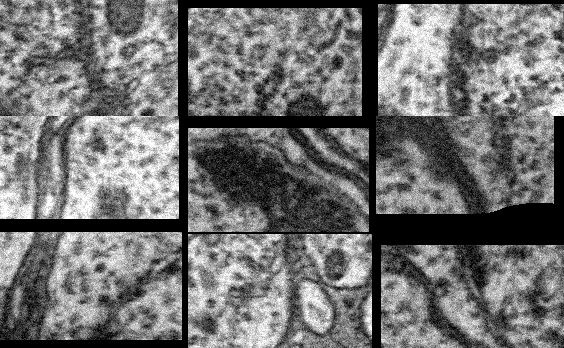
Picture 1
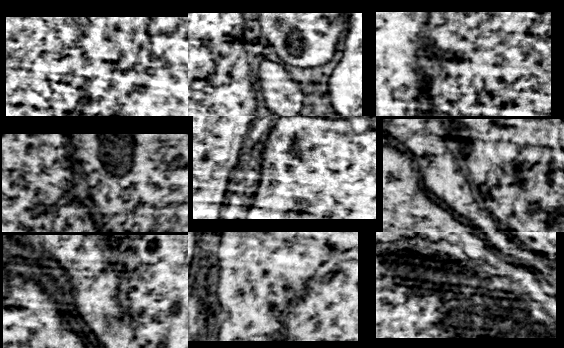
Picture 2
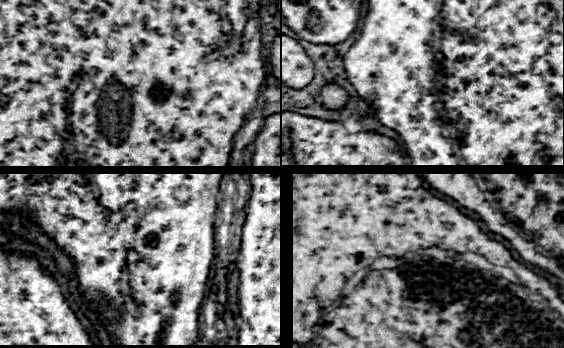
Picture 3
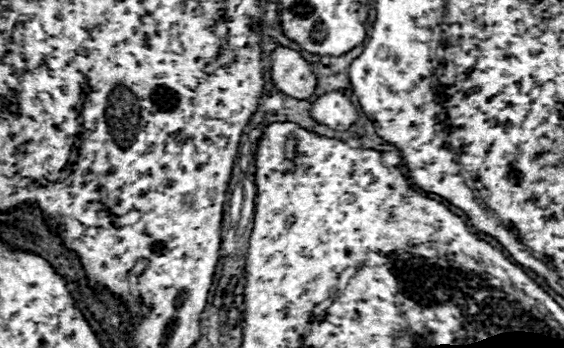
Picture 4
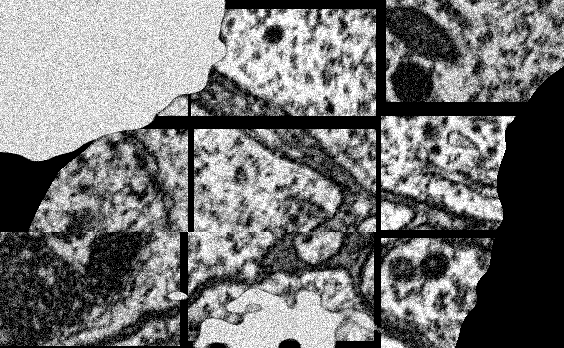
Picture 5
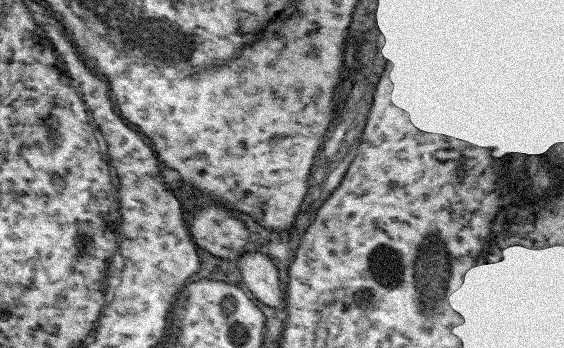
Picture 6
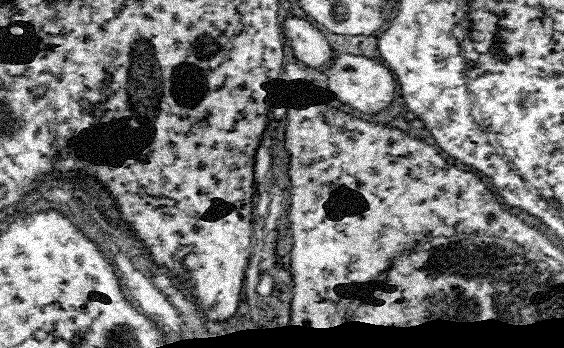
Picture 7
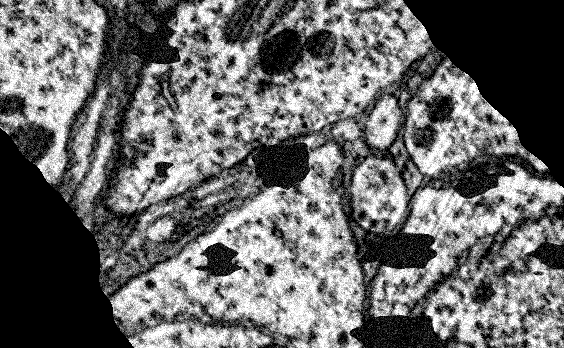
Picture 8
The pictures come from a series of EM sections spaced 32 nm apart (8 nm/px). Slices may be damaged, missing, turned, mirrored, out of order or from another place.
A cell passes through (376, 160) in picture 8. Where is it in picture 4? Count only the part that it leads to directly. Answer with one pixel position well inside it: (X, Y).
(335, 111)

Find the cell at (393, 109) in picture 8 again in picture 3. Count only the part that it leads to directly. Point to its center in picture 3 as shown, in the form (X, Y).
(290, 63)

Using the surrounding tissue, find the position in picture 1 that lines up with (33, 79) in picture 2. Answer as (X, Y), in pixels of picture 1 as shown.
(225, 53)

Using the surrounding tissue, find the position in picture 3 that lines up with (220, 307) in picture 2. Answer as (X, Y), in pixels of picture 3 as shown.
(237, 312)

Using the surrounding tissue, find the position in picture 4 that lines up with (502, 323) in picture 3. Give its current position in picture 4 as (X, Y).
(496, 324)

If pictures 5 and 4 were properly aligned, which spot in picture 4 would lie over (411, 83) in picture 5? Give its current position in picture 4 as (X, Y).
(164, 99)

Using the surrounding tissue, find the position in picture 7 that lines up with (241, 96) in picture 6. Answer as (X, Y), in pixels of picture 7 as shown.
(375, 226)

